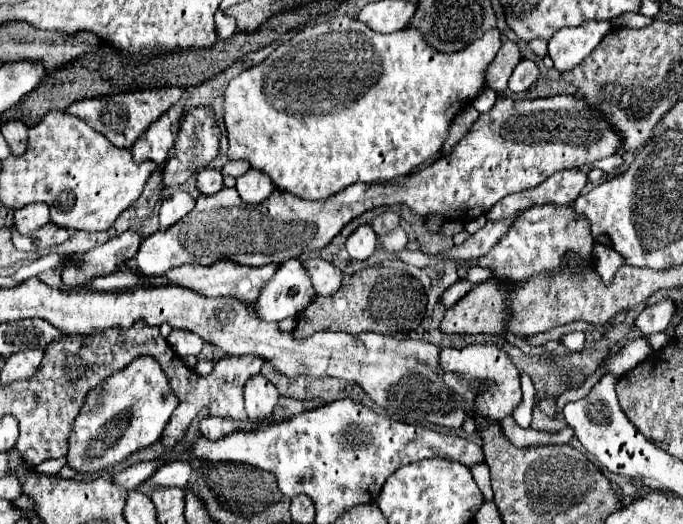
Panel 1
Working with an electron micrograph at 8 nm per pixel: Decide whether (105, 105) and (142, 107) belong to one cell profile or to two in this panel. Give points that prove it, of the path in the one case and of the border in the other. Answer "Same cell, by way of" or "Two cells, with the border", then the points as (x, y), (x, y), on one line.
Same cell, by way of (124, 105)

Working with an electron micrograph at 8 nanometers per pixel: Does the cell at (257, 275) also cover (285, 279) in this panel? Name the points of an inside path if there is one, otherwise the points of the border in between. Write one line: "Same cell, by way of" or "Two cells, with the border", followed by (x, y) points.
Two cells, with the border (250, 306), (251, 303), (254, 303), (260, 297), (266, 282), (269, 282), (274, 277), (274, 274), (278, 273), (280, 265)

